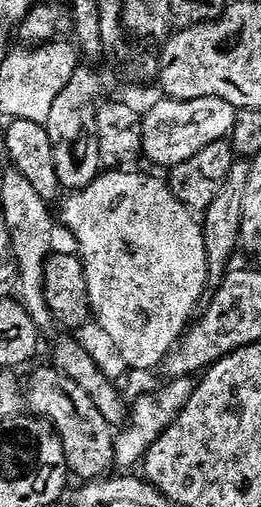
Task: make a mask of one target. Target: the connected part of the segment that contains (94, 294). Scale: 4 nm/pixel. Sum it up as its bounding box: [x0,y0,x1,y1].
[59,167,209,369]

